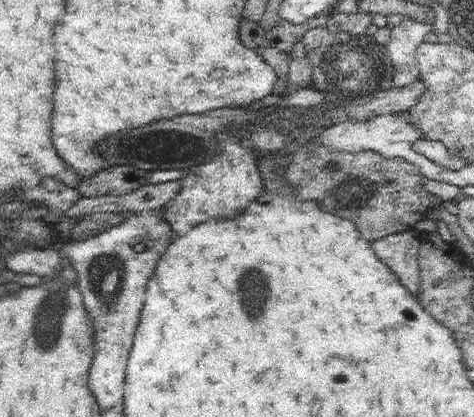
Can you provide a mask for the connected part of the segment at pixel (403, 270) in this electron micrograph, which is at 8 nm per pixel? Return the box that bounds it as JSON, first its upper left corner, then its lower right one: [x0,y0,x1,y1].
[371,229,421,300]

